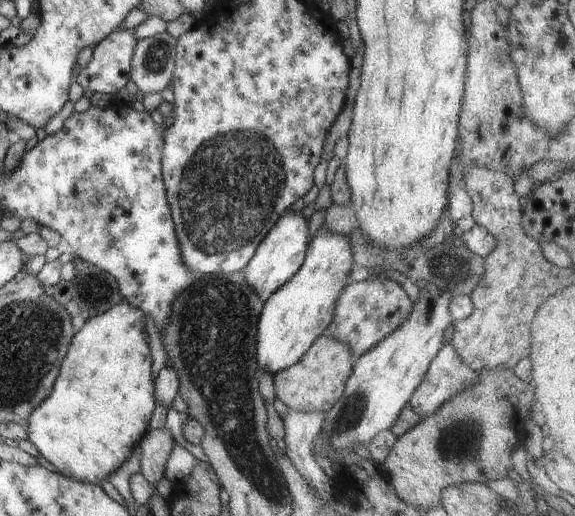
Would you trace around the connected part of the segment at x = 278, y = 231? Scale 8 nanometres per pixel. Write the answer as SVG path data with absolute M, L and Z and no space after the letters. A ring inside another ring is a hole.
M289 210L284 213L260 242L248 265L243 267L246 283L258 293L262 301L265 302L276 289L280 289L300 269L310 240L308 225L309 221L300 211Z

